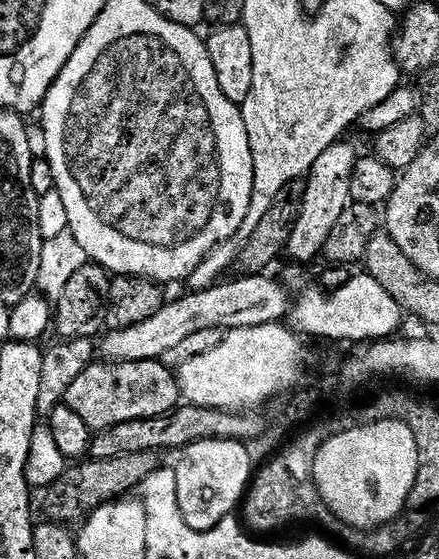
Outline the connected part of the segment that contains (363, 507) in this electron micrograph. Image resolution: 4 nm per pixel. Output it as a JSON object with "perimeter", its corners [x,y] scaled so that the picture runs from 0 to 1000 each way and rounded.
{"perimeter":[[[904,750],[852,753],[749,782],[715,823],[715,862],[745,912],[786,939],[850,950],[918,923],[952,848],[952,801],[929,764]]]}

